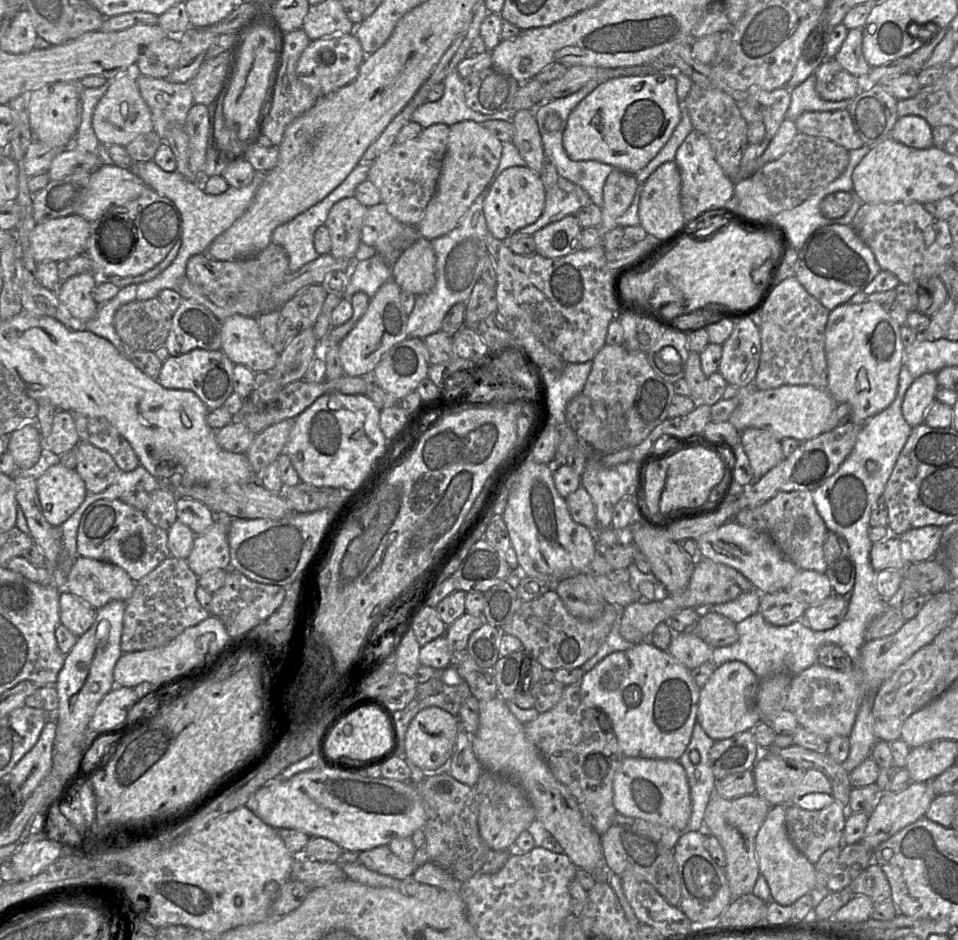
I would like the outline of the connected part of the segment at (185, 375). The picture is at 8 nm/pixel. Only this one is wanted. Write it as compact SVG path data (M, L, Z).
M195 348L179 356L169 356L160 369L158 383L168 389L194 392L209 410L221 408L233 390L234 363L222 350Z

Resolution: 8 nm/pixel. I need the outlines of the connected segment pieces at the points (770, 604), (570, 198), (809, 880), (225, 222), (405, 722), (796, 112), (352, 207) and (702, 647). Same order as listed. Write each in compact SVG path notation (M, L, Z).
M785 590L760 595L759 609L764 619L775 626L786 626L800 620L808 606Z
M559 176L557 183L545 189L545 204L541 216L532 224L516 233L533 235L546 225L567 215L574 215L580 208L591 203L588 193L573 182Z
M786 805L771 806L755 840L760 874L766 879L773 901L793 905L817 886L815 866L791 842L785 826Z
M154 161L134 162L129 168L140 177L143 182L159 195L169 198L177 207L181 216L181 246L177 257L172 264L158 276L150 281L137 285L136 299L148 300L157 297L163 289L175 289L180 280L186 276L188 260L206 251L212 241L226 231L249 208L253 197L263 182L266 172L256 171L252 182L244 188L229 187L218 195L210 195L204 192L202 185L188 181L177 170L166 172Z
M453 655L453 661L449 666L435 669L431 679L423 684L418 684L413 699L404 709L392 712L397 734L395 756L406 759L404 756L405 733L418 712L435 706L451 713L458 719L460 707L470 695L472 695L470 688L458 672Z
M811 74L803 83L790 90L791 102L786 118L795 122L804 112L808 111L834 111L846 109L850 99L841 101L828 101L822 99L815 89L816 77Z
M355 197L343 198L333 205L325 222L331 237L332 256L354 261L367 208Z
M691 630L674 633L668 652L689 669L712 662L712 647Z

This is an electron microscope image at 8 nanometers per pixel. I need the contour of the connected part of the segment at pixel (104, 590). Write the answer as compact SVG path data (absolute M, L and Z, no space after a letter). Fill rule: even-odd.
M78 556L67 575L65 590L98 610L114 600L126 602L135 584L118 565Z

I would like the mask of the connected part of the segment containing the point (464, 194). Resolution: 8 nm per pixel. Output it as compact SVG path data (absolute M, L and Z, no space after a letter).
M462 121L450 127L448 144L434 195L416 225L421 237L431 241L453 230L474 200L484 191L499 166L503 143L482 124Z

